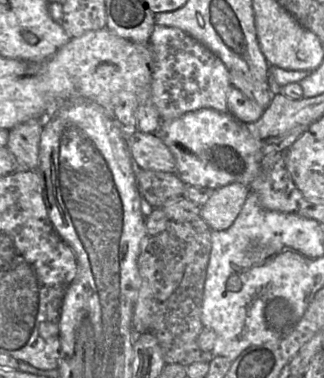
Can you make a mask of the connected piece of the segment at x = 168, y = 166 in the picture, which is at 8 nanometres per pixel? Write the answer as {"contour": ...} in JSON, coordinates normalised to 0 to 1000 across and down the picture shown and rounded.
{"contour":[[[392,349],[389,381],[423,447],[540,458],[540,421],[481,352]]]}

